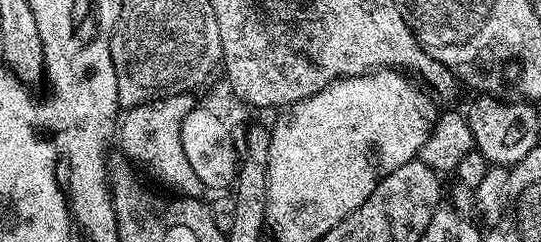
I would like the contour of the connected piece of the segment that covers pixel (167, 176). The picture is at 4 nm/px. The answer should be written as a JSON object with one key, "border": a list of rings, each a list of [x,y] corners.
{"border":[[[183,93],[147,99],[145,103],[129,108],[121,116],[120,126],[116,131],[116,143],[118,139],[119,145],[122,146],[121,154],[129,159],[135,168],[155,175],[164,186],[174,190],[171,192],[182,197],[198,197],[204,191],[200,177],[192,173],[192,165],[188,165],[188,157],[184,157],[182,144],[182,122],[186,114],[196,106],[194,97],[193,94]]]}

